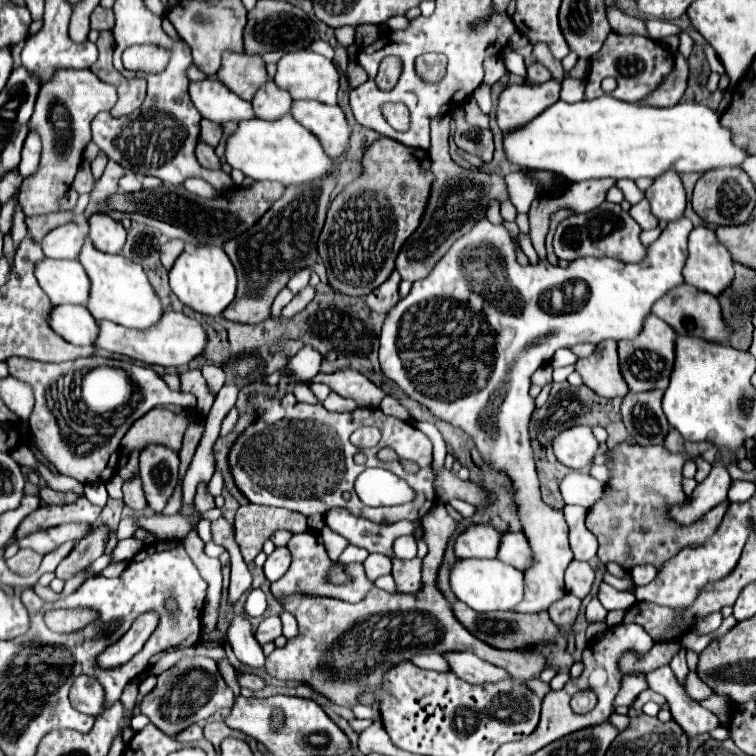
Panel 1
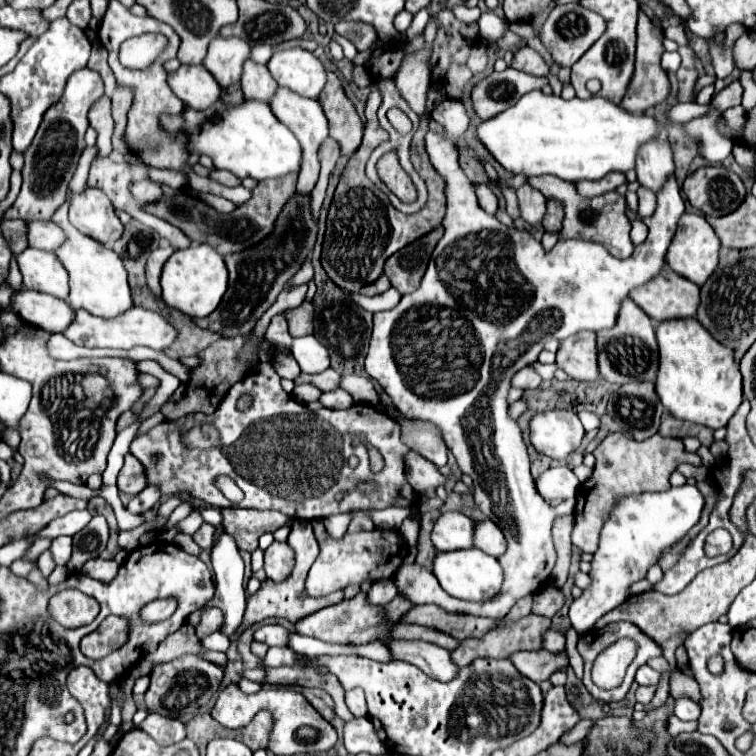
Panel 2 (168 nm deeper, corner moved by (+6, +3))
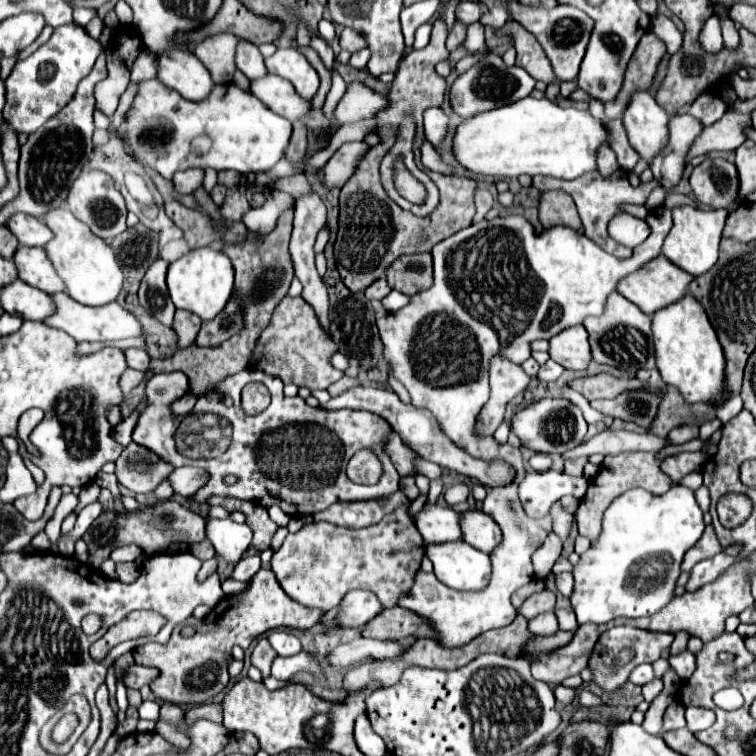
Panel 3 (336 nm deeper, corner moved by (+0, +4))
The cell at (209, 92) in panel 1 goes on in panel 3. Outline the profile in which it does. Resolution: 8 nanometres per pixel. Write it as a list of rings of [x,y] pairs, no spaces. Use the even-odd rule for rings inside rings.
[[[189,50],[161,52],[157,56],[157,78],[185,100],[203,100],[213,88],[211,74]]]

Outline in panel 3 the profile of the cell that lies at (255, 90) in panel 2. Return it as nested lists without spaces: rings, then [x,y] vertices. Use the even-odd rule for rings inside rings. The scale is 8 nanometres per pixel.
[[[239,40],[239,48],[235,50],[235,64],[237,64],[237,68],[239,68],[249,80],[255,80],[255,78],[261,78],[261,76],[267,74],[263,56],[259,54],[257,46],[251,44],[251,42]]]

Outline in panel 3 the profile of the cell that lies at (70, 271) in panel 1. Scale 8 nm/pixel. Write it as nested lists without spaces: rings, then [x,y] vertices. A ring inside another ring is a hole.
[[[19,246],[15,256],[13,256],[13,262],[17,268],[19,280],[23,280],[23,282],[47,292],[47,294],[55,294],[55,292],[65,290],[65,284],[55,274],[43,248]]]

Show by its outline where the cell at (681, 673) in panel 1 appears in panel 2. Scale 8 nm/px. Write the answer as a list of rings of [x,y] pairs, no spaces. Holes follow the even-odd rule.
[[[679,697],[675,699],[675,715],[681,721],[691,721],[691,719],[699,719],[699,705],[695,701],[691,701],[689,697]]]

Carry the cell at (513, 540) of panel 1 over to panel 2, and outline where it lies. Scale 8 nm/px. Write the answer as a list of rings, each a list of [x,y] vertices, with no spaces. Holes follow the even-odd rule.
[[[489,519],[477,523],[475,547],[485,551],[487,555],[493,555],[493,557],[501,557],[501,553],[505,553],[505,549],[507,549],[505,537],[503,537],[501,529],[493,521],[489,521]]]

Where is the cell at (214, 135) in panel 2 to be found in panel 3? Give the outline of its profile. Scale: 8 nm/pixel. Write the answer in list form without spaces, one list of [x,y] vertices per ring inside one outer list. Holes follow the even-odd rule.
[[[141,80],[137,82],[137,94],[133,98],[133,104],[125,112],[121,132],[123,132],[121,134],[123,146],[133,156],[133,160],[137,160],[143,168],[159,172],[165,180],[171,180],[177,170],[187,170],[187,168],[213,168],[217,172],[237,170],[239,174],[273,168],[285,156],[291,138],[291,122],[271,112],[251,92],[241,90],[233,82],[219,86],[215,84],[207,100],[191,102],[179,96],[175,90],[165,88],[159,80]]]

